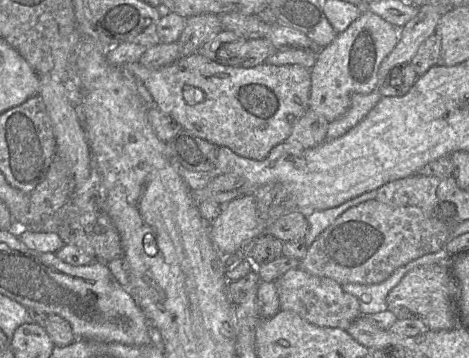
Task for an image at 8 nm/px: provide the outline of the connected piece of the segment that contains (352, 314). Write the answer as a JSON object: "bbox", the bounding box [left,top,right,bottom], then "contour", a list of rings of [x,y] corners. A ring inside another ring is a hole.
{"bbox":[275,267,361,329],"contour":[[[298,267],[288,270],[275,283],[280,309],[292,311],[315,325],[347,329],[361,316],[358,299],[345,292],[342,285],[332,278],[317,276]]]}

